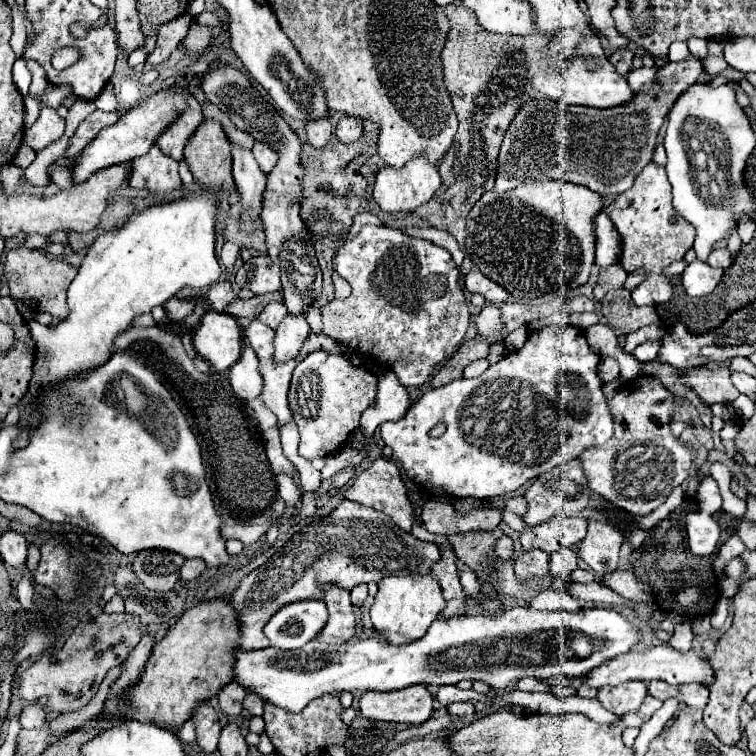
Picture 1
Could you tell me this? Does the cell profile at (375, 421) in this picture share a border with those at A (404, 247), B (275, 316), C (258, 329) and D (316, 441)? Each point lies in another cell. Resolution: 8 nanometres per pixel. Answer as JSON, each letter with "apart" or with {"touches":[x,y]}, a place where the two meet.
{"A":{"touches":[395,376]},"B":"apart","C":"apart","D":{"touches":[375,385]}}

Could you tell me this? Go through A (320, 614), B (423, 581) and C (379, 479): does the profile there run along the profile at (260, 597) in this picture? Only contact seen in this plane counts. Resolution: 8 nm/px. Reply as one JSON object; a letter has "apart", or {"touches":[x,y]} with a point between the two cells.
{"A":{"touches":[281,609]},"B":{"touches":[404,576]},"C":{"touches":[378,511]}}

